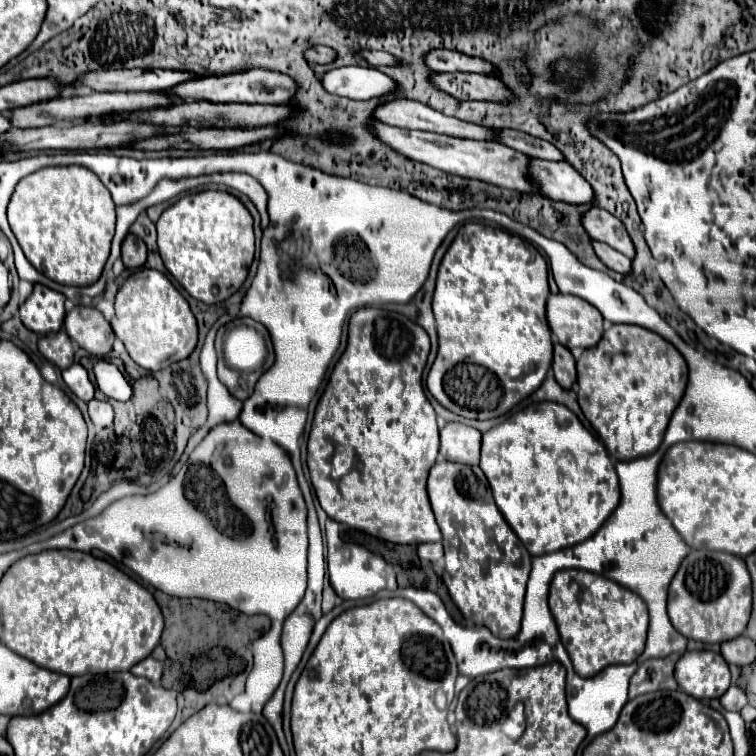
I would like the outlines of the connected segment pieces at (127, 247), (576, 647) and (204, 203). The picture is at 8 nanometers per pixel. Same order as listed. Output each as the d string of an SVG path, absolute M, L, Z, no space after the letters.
M127 234L127 238L123 240L123 246L121 246L121 258L127 268L141 268L147 258L145 242L141 242L133 234Z
M559 570L551 580L549 608L579 676L595 676L611 664L631 664L643 652L649 622L647 606L635 592L605 576L587 570Z
M221 190L185 194L157 220L159 254L171 276L197 300L217 304L233 296L249 274L255 254L253 218L239 198Z

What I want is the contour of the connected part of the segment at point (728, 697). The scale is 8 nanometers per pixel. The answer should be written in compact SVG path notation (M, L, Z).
M733 684L719 700L721 700L725 710L735 710L735 712L739 712L747 704L747 696L745 696L745 692L737 684Z

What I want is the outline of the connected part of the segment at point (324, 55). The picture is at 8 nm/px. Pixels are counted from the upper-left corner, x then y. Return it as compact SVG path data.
M313 46L303 56L309 64L329 64L329 62L335 60L337 52L333 48L327 48L327 46Z

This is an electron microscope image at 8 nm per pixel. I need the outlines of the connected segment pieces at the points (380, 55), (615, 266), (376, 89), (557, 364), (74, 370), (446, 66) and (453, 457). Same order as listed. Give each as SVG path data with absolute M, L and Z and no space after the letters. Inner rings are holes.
M367 50L367 52L361 52L363 60L369 62L371 66L383 66L383 64L395 64L395 58L389 56L387 52L375 52L375 50Z
M591 240L591 244L593 244L595 254L599 256L599 260L601 260L607 268L611 268L611 270L615 270L615 272L621 272L621 274L629 272L629 268L631 268L631 260L629 260L627 256L623 256L621 252L613 250L611 246L607 246L607 244L603 244L603 242Z
M371 66L333 68L323 74L321 84L329 94L337 94L353 100L379 98L395 88L395 82L389 76L381 74Z
M555 344L553 348L553 374L563 388L571 388L575 384L575 358L563 344Z
M71 364L69 368L65 368L63 370L63 380L65 380L65 384L69 386L69 390L77 396L77 398L81 398L81 400L85 400L85 402L89 402L91 398L93 398L93 384L89 382L89 376L87 376L87 370L81 366L81 364Z
M431 50L425 54L425 64L433 72L479 72L489 74L493 68L485 60L475 60L453 50Z
M449 422L441 428L439 454L445 460L461 464L479 464L481 432L461 422Z

